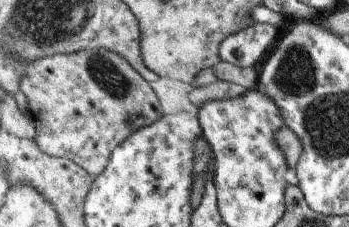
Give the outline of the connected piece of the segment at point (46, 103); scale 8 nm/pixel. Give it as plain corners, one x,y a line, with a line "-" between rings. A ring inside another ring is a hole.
107,48
46,56
29,61
24,69
18,90
27,98
37,147
47,155
74,161
92,177
124,139
163,115
150,84
123,56

